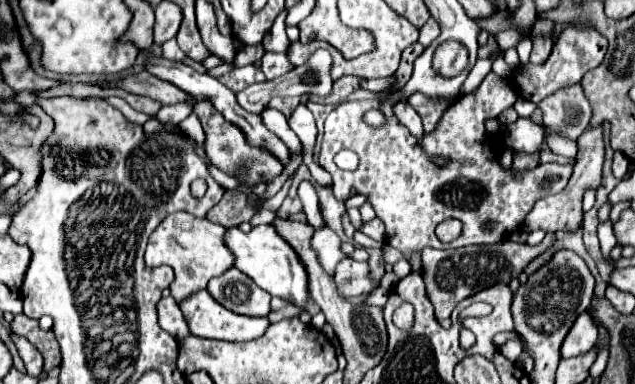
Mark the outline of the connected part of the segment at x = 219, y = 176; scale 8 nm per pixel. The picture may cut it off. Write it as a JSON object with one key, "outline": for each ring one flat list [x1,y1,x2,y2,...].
{"outline":[[210,162,208,164,208,168,211,176,217,182,219,182,225,189,233,190,238,188,239,182,237,181,237,179,229,177,227,174,223,173,221,170,219,170]]}

